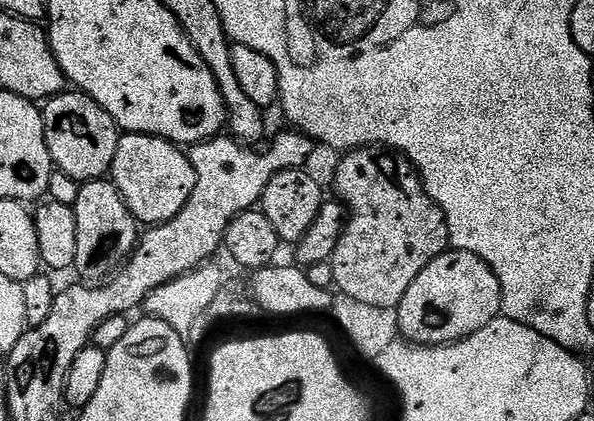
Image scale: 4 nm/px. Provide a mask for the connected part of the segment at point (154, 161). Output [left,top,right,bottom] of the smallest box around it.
[109,133,195,227]

